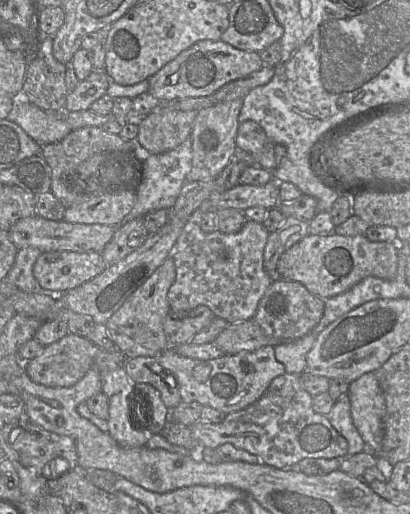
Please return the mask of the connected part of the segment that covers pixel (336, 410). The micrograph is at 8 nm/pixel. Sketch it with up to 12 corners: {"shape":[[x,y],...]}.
{"shape":[[348,393],[334,402],[327,416],[348,442],[347,455],[365,450],[356,428]]}

